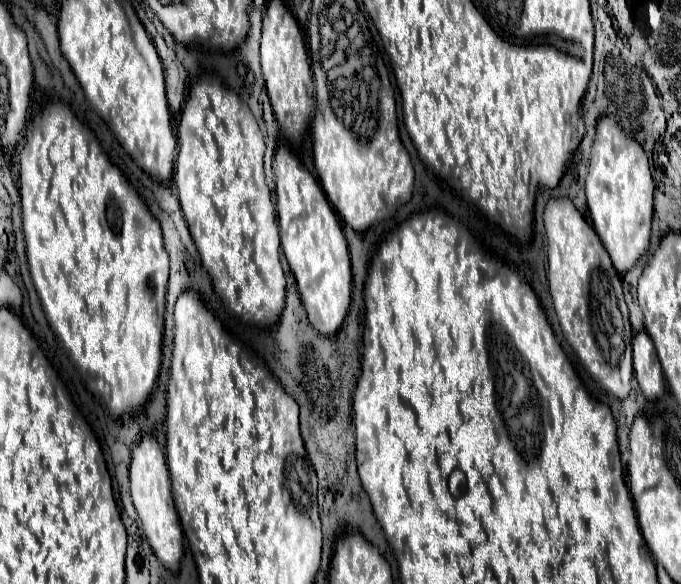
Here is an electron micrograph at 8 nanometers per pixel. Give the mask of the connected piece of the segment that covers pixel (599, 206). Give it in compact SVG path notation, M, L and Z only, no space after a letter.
M600 118L586 176L586 200L592 226L608 250L618 274L628 272L650 246L654 180L642 146L628 138L612 118Z

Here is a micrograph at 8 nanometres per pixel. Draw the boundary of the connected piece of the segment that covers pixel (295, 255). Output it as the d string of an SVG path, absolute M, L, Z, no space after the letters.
M280 146L274 158L276 176L276 212L282 238L282 250L296 278L302 304L312 328L322 336L334 336L348 316L352 296L352 270L348 244L342 234L336 212L330 208L322 188L302 162Z

